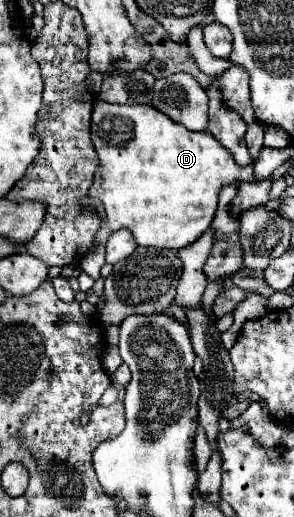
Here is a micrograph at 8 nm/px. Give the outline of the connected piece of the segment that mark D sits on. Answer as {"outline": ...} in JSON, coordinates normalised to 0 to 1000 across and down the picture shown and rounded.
{"outline":[[[344,193],[323,197],[316,205],[316,232],[310,232],[310,267],[316,267],[316,279],[323,279],[323,290],[337,298],[337,321],[323,329],[323,348],[310,356],[310,368],[303,368],[303,379],[330,379],[344,391],[350,391],[350,402],[357,402],[357,429],[344,433],[337,449],[323,453],[316,460],[316,472],[337,476],[337,472],[357,472],[364,460],[378,456],[378,449],[391,445],[412,445],[412,441],[432,441],[452,456],[459,456],[459,468],[473,476],[527,476],[527,480],[582,480],[582,484],[616,484],[643,472],[656,472],[718,433],[724,426],[724,410],[738,402],[738,371],[765,360],[765,356],[786,356],[799,348],[813,348],[813,321],[799,317],[793,302],[724,267],[711,263],[711,255],[650,255],[636,251],[629,244],[609,244],[602,236],[575,232],[561,221],[534,217],[520,205],[398,205],[398,201],[357,201]]]}

